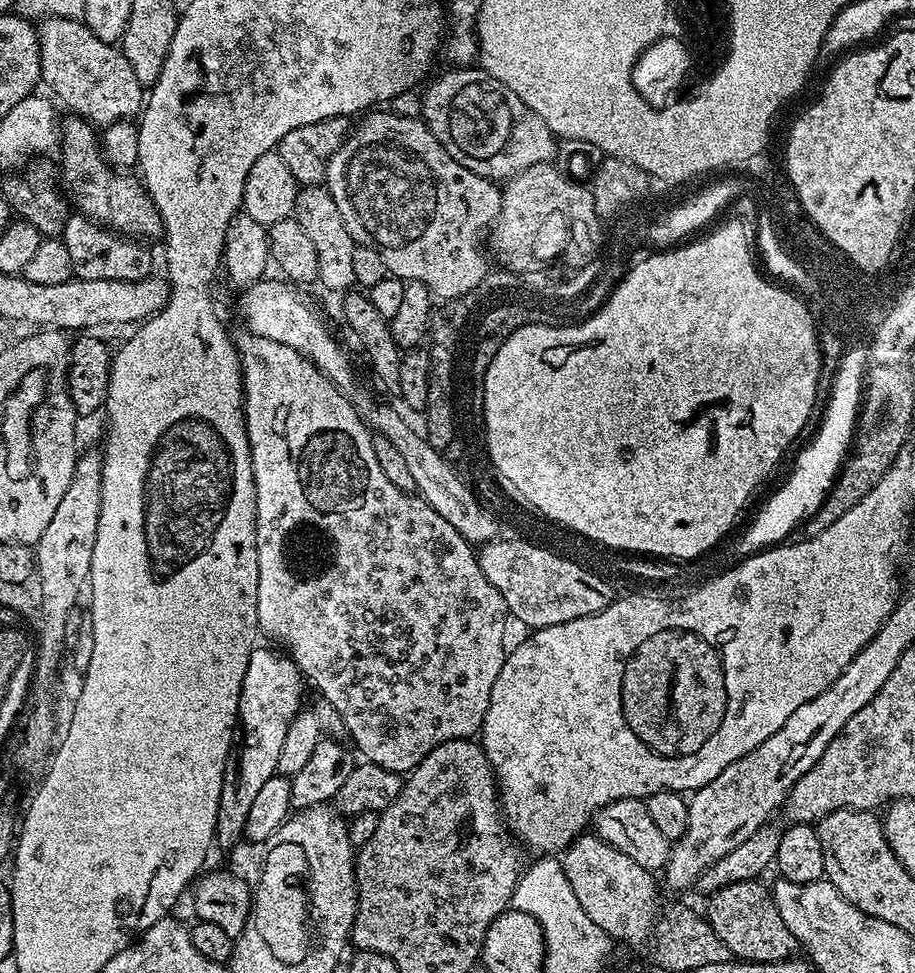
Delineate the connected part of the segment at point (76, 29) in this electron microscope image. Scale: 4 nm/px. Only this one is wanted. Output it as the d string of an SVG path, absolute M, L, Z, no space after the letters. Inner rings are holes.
M57 16L45 17L37 25L37 36L39 38L39 50L40 50L40 76L41 83L44 86L48 86L57 96L57 101L59 103L64 102L70 109L71 113L79 116L81 119L87 120L89 123L96 125L100 128L108 127L115 121L120 121L124 119L131 119L135 117L143 107L145 99L144 86L138 82L138 78L134 75L134 70L131 69L130 62L127 61L123 49L120 49L117 45L108 44L102 42L100 38L92 30L90 30L81 19L64 19L58 18Z

